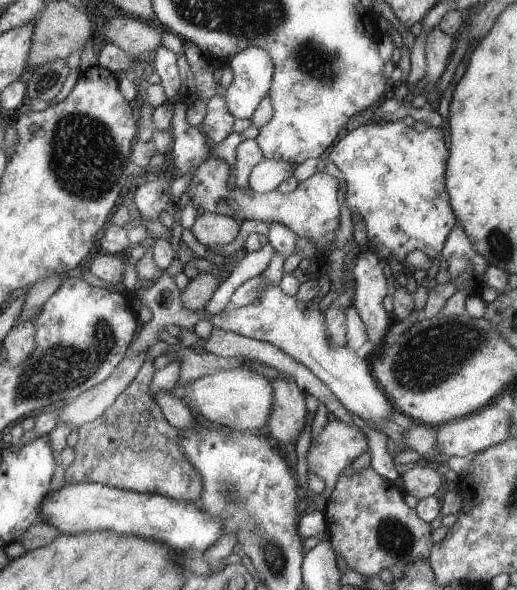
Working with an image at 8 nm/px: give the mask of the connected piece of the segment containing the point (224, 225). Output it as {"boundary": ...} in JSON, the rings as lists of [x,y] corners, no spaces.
{"boundary":[[[199,212],[191,228],[194,238],[212,250],[221,249],[238,236],[236,219],[214,213]]]}

